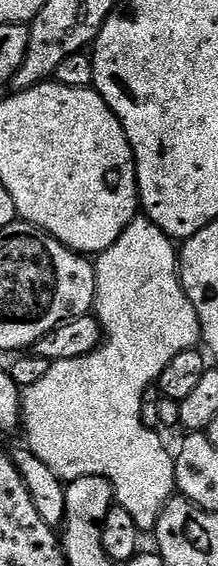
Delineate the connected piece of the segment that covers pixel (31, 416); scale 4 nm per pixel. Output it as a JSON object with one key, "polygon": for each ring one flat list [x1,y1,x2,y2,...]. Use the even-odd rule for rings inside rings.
{"polygon":[[144,215,134,217,132,223,128,223,128,227,124,227,120,239,116,239,116,243,112,243,112,247,108,247,104,252,97,254,96,260,93,262,94,274,96,275,93,312,102,325,104,334,102,344,99,345,96,352,84,355,80,359,53,362,48,375,44,375,44,379,40,379,40,383,36,383,31,389,25,390,22,395,22,424,24,434,26,433,25,444,28,448,56,476,62,478,63,482,69,483,81,477,103,477,108,479,108,483,112,483,114,488,115,502,121,509,128,511,128,515,132,515,132,519,136,519,138,528,142,531,153,531,157,527,164,507,176,493,174,487,174,458,171,450,166,450,165,443,148,426,142,425,142,396,145,395,146,388,149,385,151,388,157,382,160,371,164,371,164,367,168,367,168,363,172,363,172,359,176,359,176,355,180,355,180,351,195,348,202,341,202,324,196,315,196,307,192,307,192,299,188,299,188,295,182,286,182,277,178,274,178,255,179,250,176,248,175,242,167,233,160,231,160,227,156,227,156,223,152,223]]}

